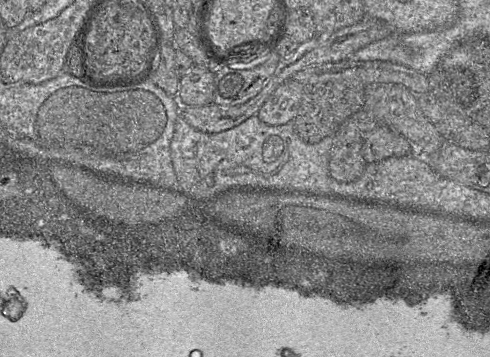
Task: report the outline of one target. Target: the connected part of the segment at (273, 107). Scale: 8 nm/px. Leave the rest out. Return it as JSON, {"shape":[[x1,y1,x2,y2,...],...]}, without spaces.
{"shape":[[293,78,279,85,257,112,258,118,268,125,292,122,301,104,305,86]]}

